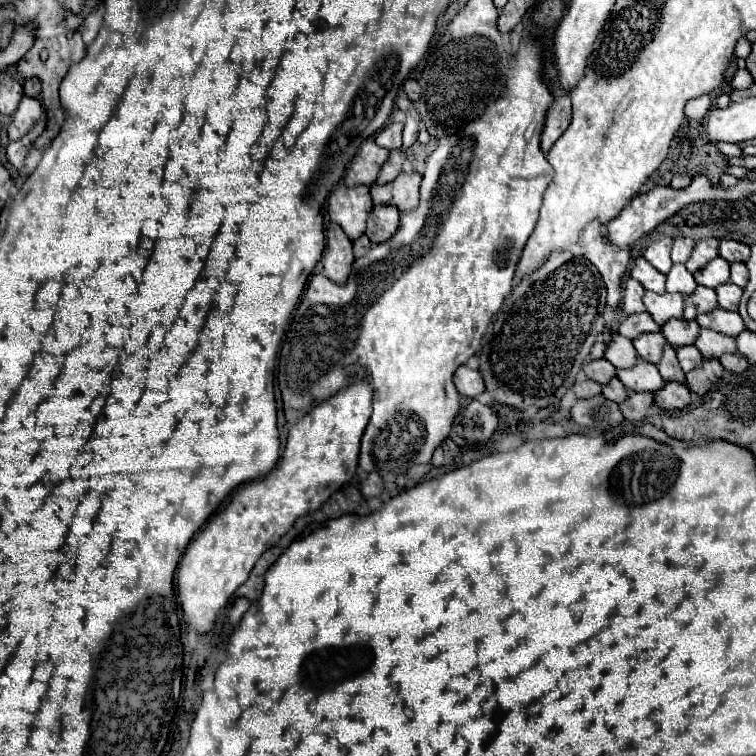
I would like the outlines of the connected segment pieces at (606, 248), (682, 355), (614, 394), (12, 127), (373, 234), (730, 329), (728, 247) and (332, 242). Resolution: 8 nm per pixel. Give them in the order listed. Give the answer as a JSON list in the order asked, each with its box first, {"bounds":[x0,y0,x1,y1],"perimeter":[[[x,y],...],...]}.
[{"bounds":[579,219,629,307],"perimeter":[[[595,219],[579,237],[579,245],[585,249],[585,257],[599,269],[607,287],[607,305],[617,307],[621,301],[621,283],[629,265],[629,247],[617,247],[605,235],[605,227]]]},{"bounds":[675,345,703,373],"perimeter":[[[683,345],[683,347],[675,347],[677,351],[677,359],[679,359],[679,365],[685,373],[689,373],[697,363],[701,363],[703,355],[699,353],[699,349],[695,345]]]},{"bounds":[603,377,627,403],"perimeter":[[[613,377],[607,385],[603,385],[603,395],[609,399],[609,401],[615,401],[615,403],[621,403],[625,397],[627,397],[627,389],[623,387],[623,383]]]},{"bounds":[9,97,43,139],"perimeter":[[[23,97],[17,111],[11,115],[11,123],[9,123],[9,139],[21,139],[33,125],[35,121],[43,115],[43,107],[35,97]]]},{"bounds":[367,205,399,243],"perimeter":[[[375,205],[369,213],[367,235],[371,243],[387,241],[399,227],[399,209],[395,205]]]},{"bounds":[697,307,745,335],"perimeter":[[[715,307],[713,311],[709,313],[703,313],[703,315],[697,315],[697,323],[701,327],[707,327],[707,329],[715,329],[715,331],[721,331],[725,335],[739,335],[745,325],[743,325],[743,319],[737,311],[725,311],[721,307]]]},{"bounds":[719,239,749,263],"perimeter":[[[721,239],[719,241],[719,255],[723,259],[727,259],[729,263],[745,261],[745,259],[749,259],[749,245],[739,243],[735,239]]]},{"bounds":[321,223,355,283],"perimeter":[[[329,223],[325,235],[327,235],[327,245],[321,259],[323,271],[335,283],[345,283],[351,271],[351,263],[355,259],[351,249],[351,239],[337,223]]]}]

